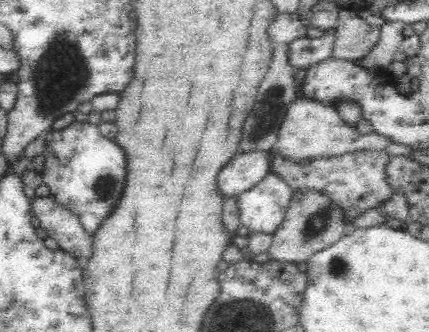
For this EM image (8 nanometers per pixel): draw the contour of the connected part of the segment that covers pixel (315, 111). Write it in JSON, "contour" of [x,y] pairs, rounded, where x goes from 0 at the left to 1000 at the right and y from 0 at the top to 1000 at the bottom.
{"contour":[[[695,289],[667,316],[641,446],[674,476],[704,482],[704,476],[723,476],[723,467],[797,464],[825,452],[825,443],[844,443],[846,452],[853,452],[853,443],[895,452],[900,434],[909,434],[907,422],[867,398],[853,407],[834,404],[823,380],[797,358],[788,322],[741,307],[716,289]]]}

